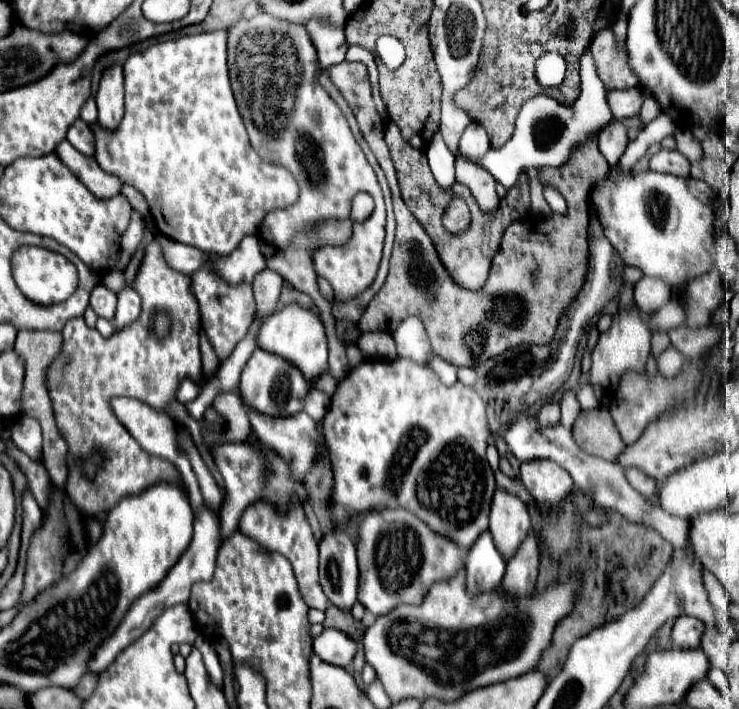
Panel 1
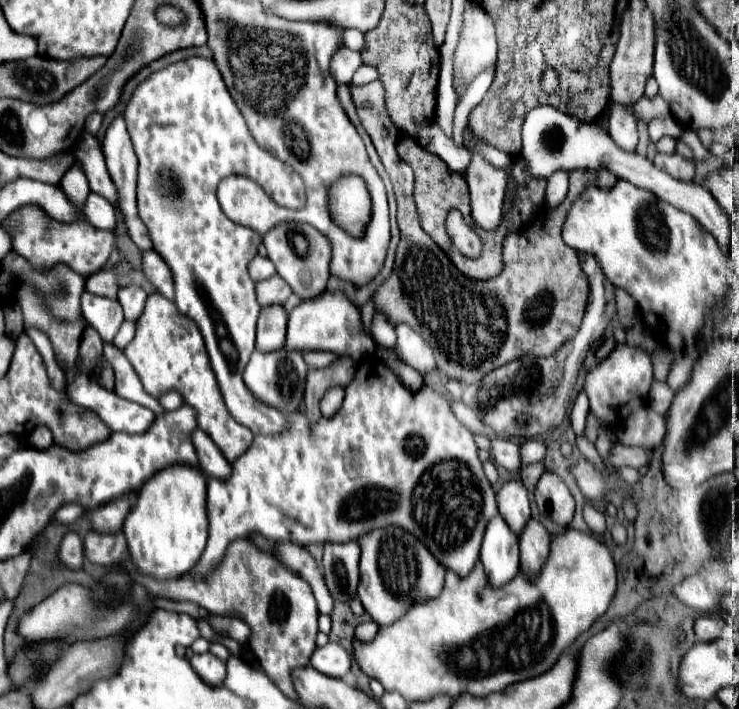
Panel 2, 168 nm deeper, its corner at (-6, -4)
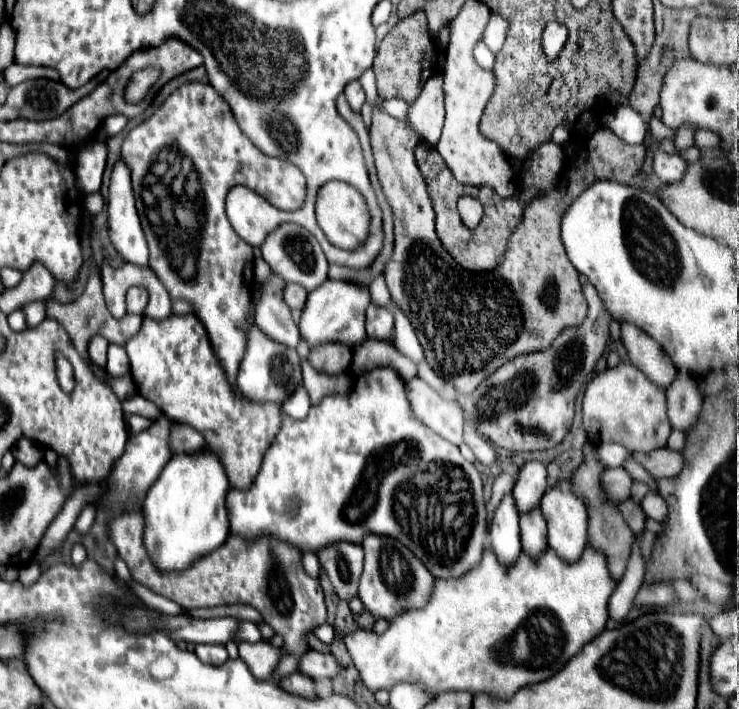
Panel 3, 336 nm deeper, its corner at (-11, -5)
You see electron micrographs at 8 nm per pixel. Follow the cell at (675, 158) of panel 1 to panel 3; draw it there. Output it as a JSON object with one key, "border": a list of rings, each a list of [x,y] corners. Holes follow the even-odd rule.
{"border":[[[659,148],[655,150],[655,156],[653,156],[653,174],[661,182],[671,184],[671,182],[679,180],[683,176],[683,166],[687,166],[687,162],[679,154],[667,154],[667,152],[659,150]]]}

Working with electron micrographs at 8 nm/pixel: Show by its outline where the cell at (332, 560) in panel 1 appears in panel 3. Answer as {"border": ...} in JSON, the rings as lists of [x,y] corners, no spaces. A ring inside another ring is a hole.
{"border":[[[335,542],[315,552],[319,564],[329,574],[341,600],[357,596],[357,584],[363,570],[363,548],[353,542]]]}

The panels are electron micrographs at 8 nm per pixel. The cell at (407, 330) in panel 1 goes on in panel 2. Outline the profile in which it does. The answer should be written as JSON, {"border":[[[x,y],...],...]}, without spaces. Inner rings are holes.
{"border":[[[374,313],[372,335],[374,335],[376,343],[396,349],[396,329],[386,321],[386,317],[382,317],[382,313]]]}

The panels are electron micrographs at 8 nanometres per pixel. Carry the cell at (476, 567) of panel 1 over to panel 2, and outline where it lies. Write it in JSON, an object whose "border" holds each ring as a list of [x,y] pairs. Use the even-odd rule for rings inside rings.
{"border":[[[498,515],[486,527],[480,561],[492,587],[502,587],[518,573],[518,539]]]}

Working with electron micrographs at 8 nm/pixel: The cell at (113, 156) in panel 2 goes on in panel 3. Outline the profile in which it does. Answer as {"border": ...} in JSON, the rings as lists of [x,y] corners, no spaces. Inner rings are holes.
{"border":[[[121,160],[115,164],[113,176],[111,176],[107,212],[109,212],[109,218],[107,218],[109,240],[111,240],[113,248],[117,250],[117,254],[129,264],[137,264],[137,266],[147,268],[147,242],[145,242],[143,230],[139,226],[139,216],[137,216],[137,210],[135,210],[135,198],[131,194],[131,180],[129,180],[129,174],[127,174],[127,166],[123,166]]]}

